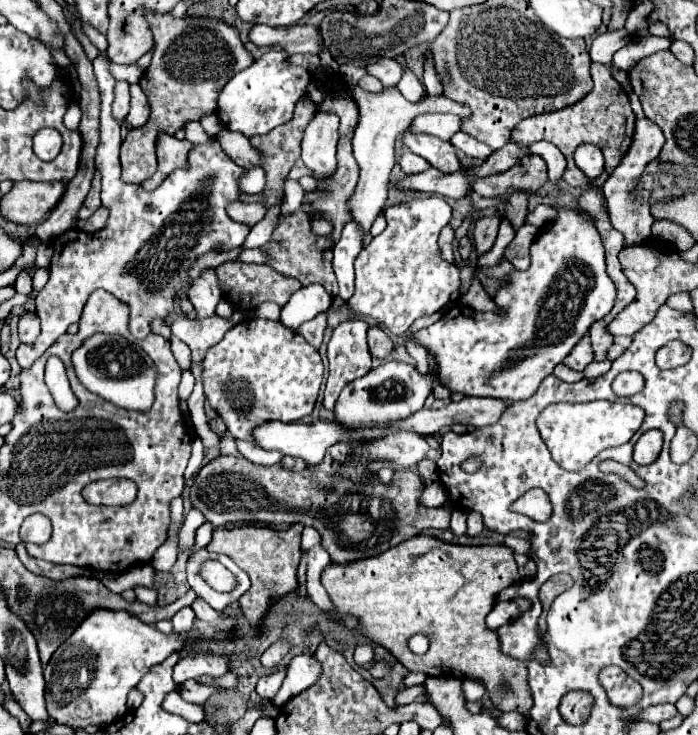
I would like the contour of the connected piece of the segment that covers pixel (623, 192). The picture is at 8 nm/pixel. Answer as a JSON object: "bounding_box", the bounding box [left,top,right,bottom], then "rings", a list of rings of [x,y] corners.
{"bounding_box":[605,118,665,246],"rings":[[[649,118],[637,120],[637,128],[635,128],[635,136],[633,136],[633,144],[629,148],[629,152],[623,156],[619,168],[613,170],[613,174],[609,176],[609,180],[605,182],[605,200],[609,206],[609,216],[611,216],[611,224],[615,230],[619,230],[625,238],[625,246],[635,246],[635,244],[643,244],[649,240],[651,236],[651,226],[653,226],[653,218],[649,212],[647,202],[633,202],[633,190],[641,180],[641,174],[645,170],[645,166],[659,154],[661,146],[663,146],[665,138],[663,132],[659,130],[659,126],[655,126],[655,122],[651,122]]]}

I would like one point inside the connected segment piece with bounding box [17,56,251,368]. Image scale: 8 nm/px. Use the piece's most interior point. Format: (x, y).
(142, 257)

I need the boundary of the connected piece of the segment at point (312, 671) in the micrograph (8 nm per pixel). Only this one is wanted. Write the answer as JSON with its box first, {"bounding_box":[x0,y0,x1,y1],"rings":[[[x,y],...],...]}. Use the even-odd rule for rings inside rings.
{"bounding_box":[271,654,321,708],"rings":[[[301,654],[295,656],[289,664],[287,670],[287,678],[283,680],[281,690],[275,694],[275,698],[271,700],[277,708],[281,708],[283,704],[287,704],[293,696],[301,694],[303,690],[307,690],[311,686],[311,682],[315,682],[321,674],[321,666],[319,662],[313,658],[313,654]]]}

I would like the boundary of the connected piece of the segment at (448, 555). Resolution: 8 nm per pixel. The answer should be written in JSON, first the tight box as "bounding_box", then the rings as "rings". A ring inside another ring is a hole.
{"bounding_box":[321,534,531,714],"rings":[[[419,534],[419,536],[413,536],[413,538],[407,540],[407,542],[401,542],[399,546],[393,546],[391,550],[387,550],[387,552],[383,552],[383,554],[377,554],[377,556],[371,556],[371,558],[363,558],[363,560],[359,560],[359,562],[349,562],[349,564],[343,564],[343,566],[331,562],[331,564],[323,570],[323,574],[321,574],[321,584],[323,584],[323,588],[327,590],[327,594],[329,594],[331,602],[333,602],[333,608],[335,608],[335,616],[331,616],[331,618],[333,618],[333,620],[339,620],[339,618],[343,618],[343,616],[347,616],[347,614],[353,616],[353,618],[357,618],[357,622],[359,622],[359,632],[361,632],[365,638],[369,638],[371,642],[375,642],[375,644],[387,648],[407,670],[411,670],[411,672],[425,672],[427,676],[443,676],[443,678],[451,678],[451,676],[453,676],[453,678],[473,678],[473,680],[479,680],[479,682],[483,682],[483,686],[485,686],[485,690],[487,690],[487,694],[489,694],[493,706],[495,706],[499,712],[511,712],[511,710],[515,710],[515,712],[519,712],[519,714],[525,714],[525,712],[531,708],[531,690],[527,690],[527,668],[525,668],[523,662],[519,662],[517,658],[511,658],[511,656],[507,656],[507,654],[501,654],[501,642],[499,642],[497,632],[493,632],[493,630],[489,630],[489,628],[485,626],[485,618],[487,618],[487,614],[489,614],[491,608],[493,608],[493,598],[497,596],[497,592],[501,592],[503,588],[507,588],[507,586],[511,586],[511,584],[517,582],[517,572],[519,572],[519,570],[517,570],[517,564],[513,564],[513,550],[507,548],[507,546],[457,546],[457,544],[441,542],[441,540],[433,538],[433,536],[423,536],[423,534]],[[411,632],[423,632],[423,634],[431,640],[431,646],[429,646],[429,650],[427,650],[423,656],[415,656],[415,654],[409,650],[407,640],[409,640]]]}

